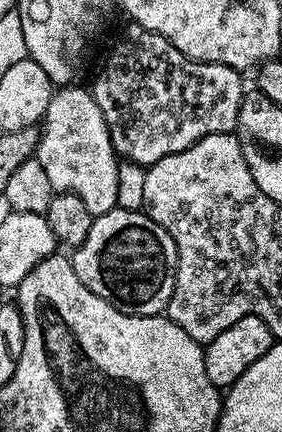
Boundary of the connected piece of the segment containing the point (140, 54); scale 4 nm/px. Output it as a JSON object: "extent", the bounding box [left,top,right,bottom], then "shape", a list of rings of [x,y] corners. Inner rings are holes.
{"extent":[91,25,243,165],"shape":[[[129,25],[125,36],[114,45],[113,52],[106,57],[101,72],[94,77],[91,94],[107,121],[113,150],[122,160],[148,165],[171,153],[179,153],[208,135],[232,132],[237,126],[239,105],[243,98],[241,79],[242,72],[233,67],[188,59],[159,33]]]}

